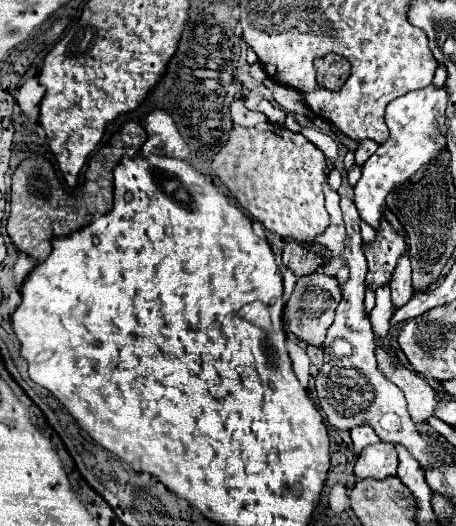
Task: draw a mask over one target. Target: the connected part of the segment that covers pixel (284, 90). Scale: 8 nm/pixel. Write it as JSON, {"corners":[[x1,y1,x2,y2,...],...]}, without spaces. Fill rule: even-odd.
{"corners":[[264,79,264,85,272,91,272,99,286,111,286,113,294,113,294,115,306,115,308,119,314,119,312,109,308,107,308,103,304,101,304,93,290,87,290,85,282,85,276,83,272,79]]}

